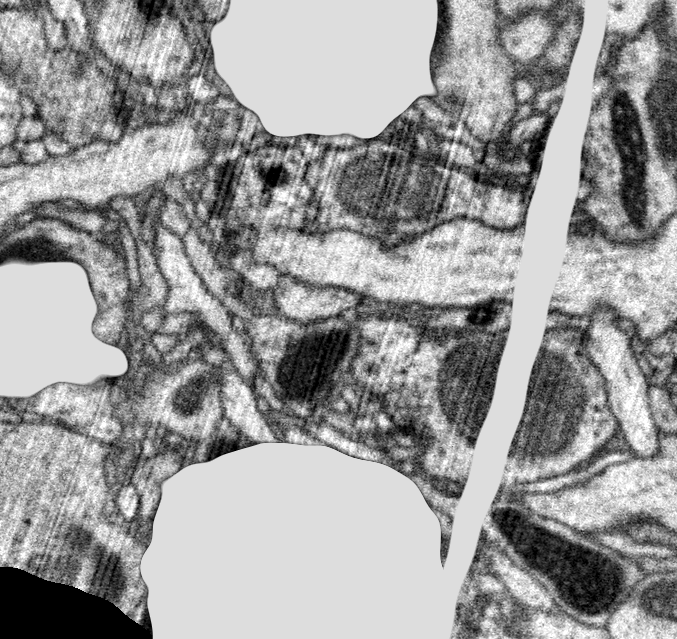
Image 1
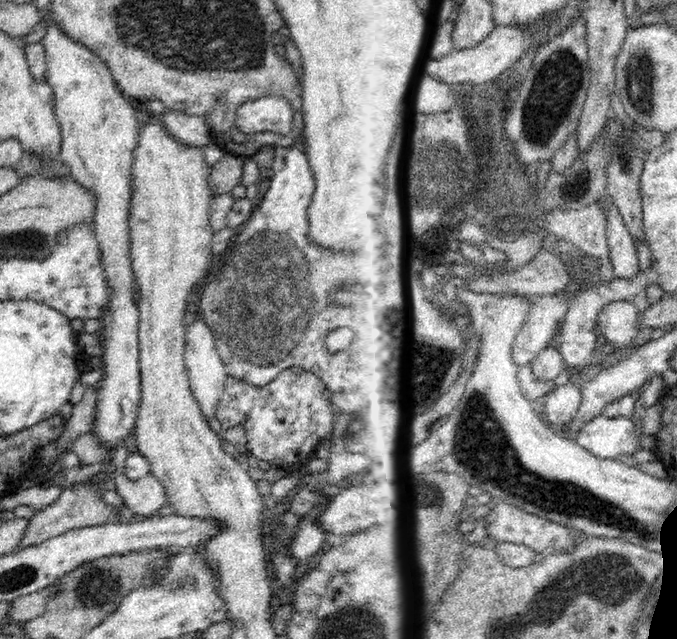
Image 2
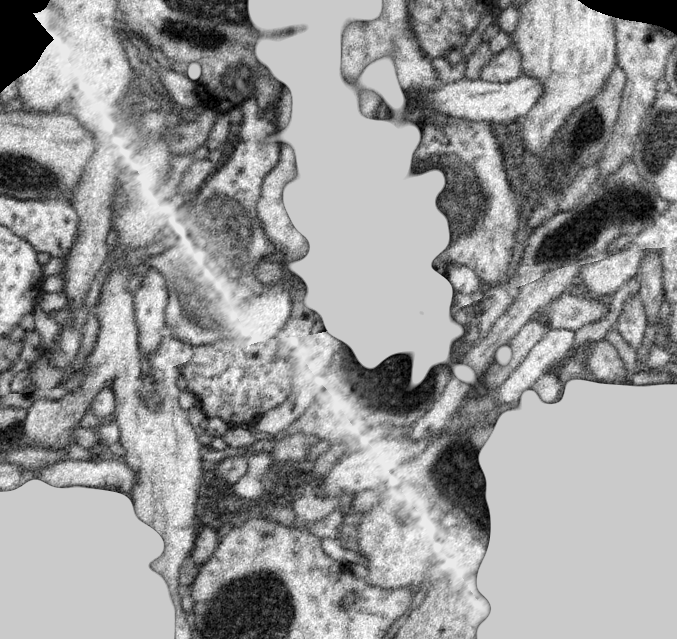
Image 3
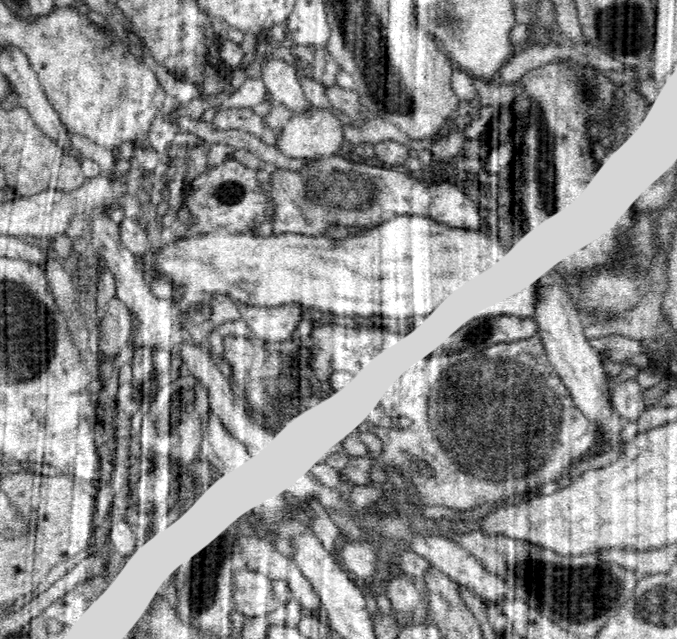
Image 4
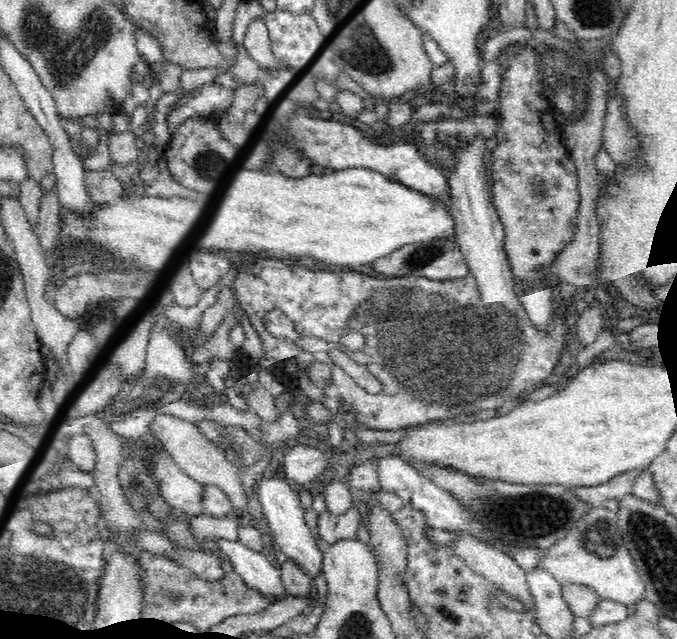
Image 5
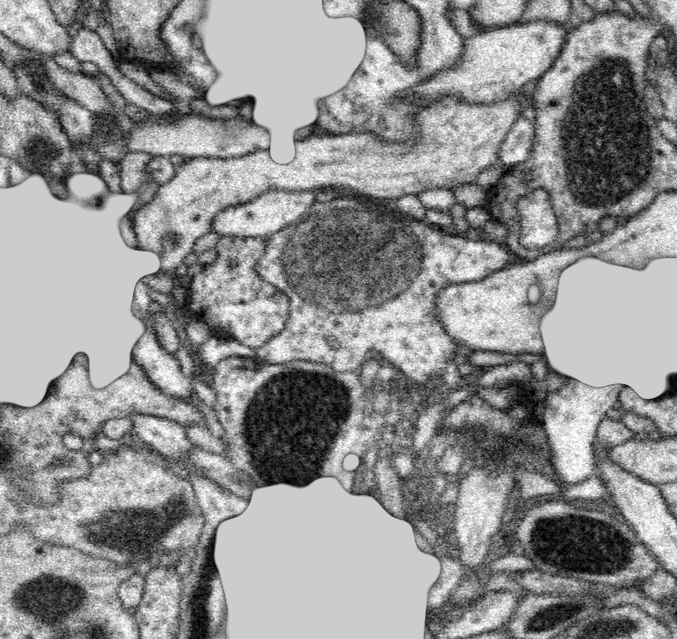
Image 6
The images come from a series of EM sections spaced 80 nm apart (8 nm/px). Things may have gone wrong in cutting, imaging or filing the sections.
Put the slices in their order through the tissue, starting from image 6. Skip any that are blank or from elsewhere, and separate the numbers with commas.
6, 2, 3, 1, 4, 5

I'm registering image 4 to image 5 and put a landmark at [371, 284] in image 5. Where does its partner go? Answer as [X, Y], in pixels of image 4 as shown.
[445, 353]

